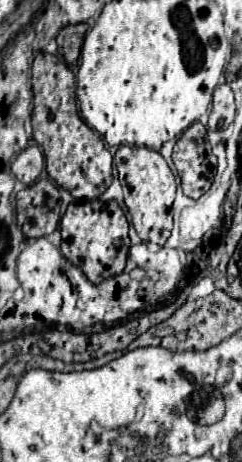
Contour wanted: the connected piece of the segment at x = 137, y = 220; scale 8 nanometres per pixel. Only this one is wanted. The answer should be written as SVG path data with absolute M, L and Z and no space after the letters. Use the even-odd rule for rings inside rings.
M118 147L114 153L114 165L118 169L118 179L124 189L124 205L132 217L132 225L144 243L164 245L172 231L172 203L176 193L174 175L158 151L146 147Z

